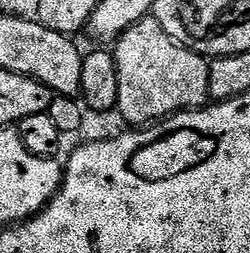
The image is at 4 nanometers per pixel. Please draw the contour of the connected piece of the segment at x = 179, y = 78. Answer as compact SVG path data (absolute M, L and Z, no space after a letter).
M155 17L144 19L130 29L126 29L126 33L115 40L114 54L118 69L118 101L116 102L118 115L121 115L133 128L147 128L149 125L155 125L167 119L169 115L202 107L209 102L209 60L189 47L175 43Z

